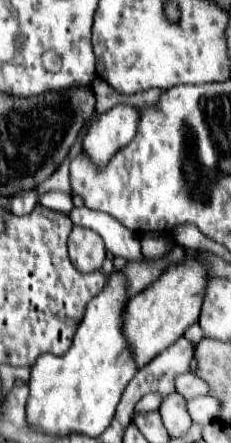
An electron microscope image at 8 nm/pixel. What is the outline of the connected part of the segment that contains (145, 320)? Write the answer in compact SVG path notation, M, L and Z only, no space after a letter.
M187 258L183 264L169 266L151 286L131 298L123 310L123 334L131 348L131 356L137 368L143 368L151 358L179 340L185 330L197 322L207 284L205 266L195 258Z

